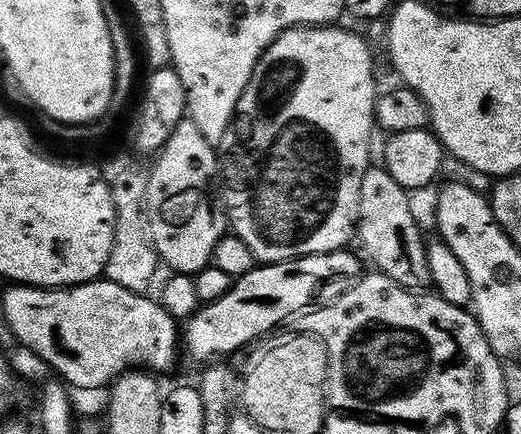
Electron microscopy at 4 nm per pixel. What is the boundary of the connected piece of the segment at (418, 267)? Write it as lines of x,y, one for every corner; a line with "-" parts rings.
370,167
365,170
361,186
359,187
359,211
357,212
356,240
361,240
365,248
364,256
373,260
372,268
379,273
386,273
395,283
399,283
405,289
425,291
432,286
431,271
427,263
425,247
426,238
421,238
421,229
413,218
413,205
409,202
410,194
395,179
391,179
389,172
383,167

